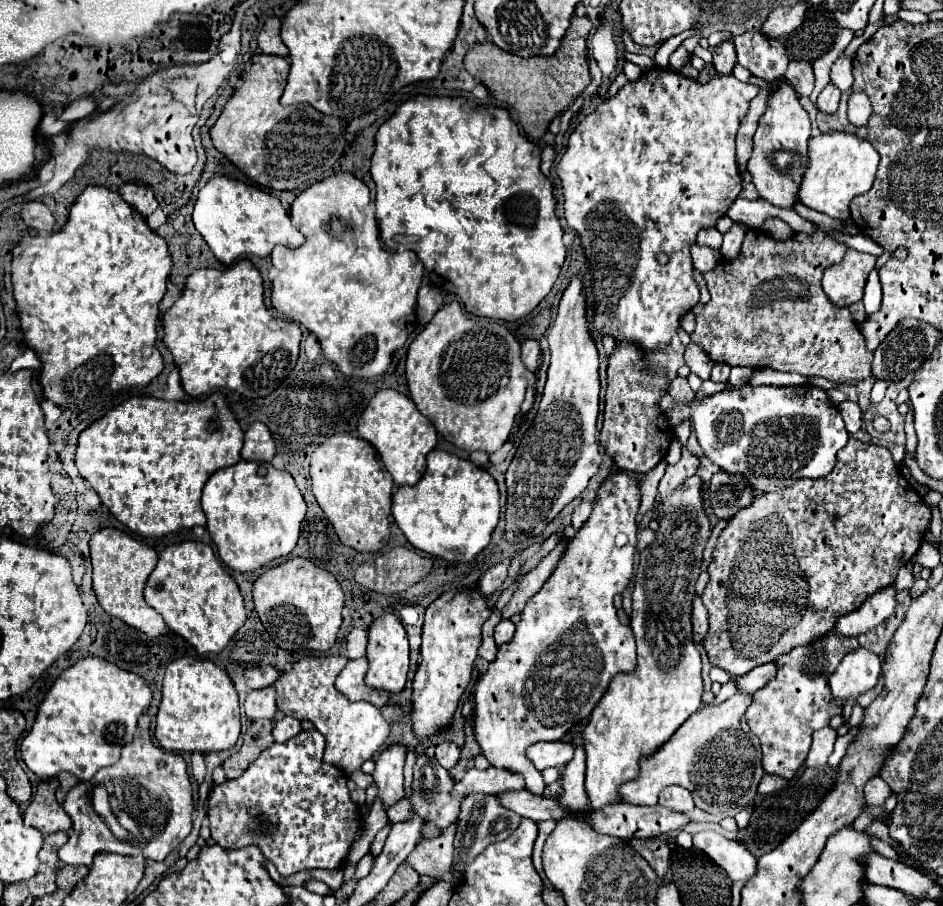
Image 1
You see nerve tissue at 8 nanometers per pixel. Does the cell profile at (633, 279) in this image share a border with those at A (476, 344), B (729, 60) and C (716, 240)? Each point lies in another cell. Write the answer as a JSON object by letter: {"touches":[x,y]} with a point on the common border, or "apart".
{"A":"apart","B":{"touches":[722,75]},"C":{"touches":[702,229]}}

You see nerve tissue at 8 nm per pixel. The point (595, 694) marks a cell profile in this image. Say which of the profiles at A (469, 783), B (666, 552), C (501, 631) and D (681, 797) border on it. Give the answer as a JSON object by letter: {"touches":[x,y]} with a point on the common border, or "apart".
{"A":{"touches":[513,771]},"B":{"touches":[619,673]},"C":{"touches":[512,637]},"D":"apart"}

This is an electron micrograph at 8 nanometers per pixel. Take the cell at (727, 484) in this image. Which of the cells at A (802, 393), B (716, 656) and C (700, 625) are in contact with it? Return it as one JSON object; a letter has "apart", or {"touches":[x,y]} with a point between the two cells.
{"A":{"touches":[743,475]},"B":{"touches":[743,508]},"C":"apart"}

